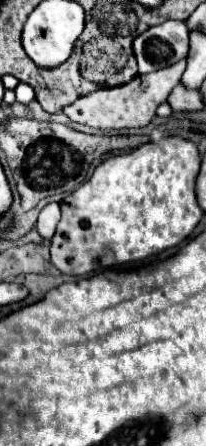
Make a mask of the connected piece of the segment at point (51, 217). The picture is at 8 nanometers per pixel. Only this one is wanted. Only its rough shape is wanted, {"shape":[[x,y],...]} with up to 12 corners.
{"shape":[[49,203],[37,219],[37,231],[51,241],[61,217],[61,205]]}

